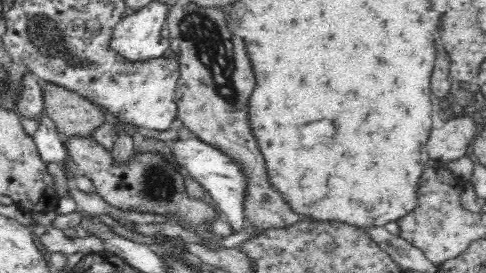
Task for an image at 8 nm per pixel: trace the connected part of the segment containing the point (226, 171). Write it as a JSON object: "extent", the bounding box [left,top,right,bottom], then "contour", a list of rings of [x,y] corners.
{"extent":[170,138,251,231],"contour":[[[199,138],[180,139],[170,145],[178,162],[210,193],[223,217],[226,217],[237,231],[247,229],[247,200],[251,194],[251,178],[248,178],[243,163],[220,147]]]}

